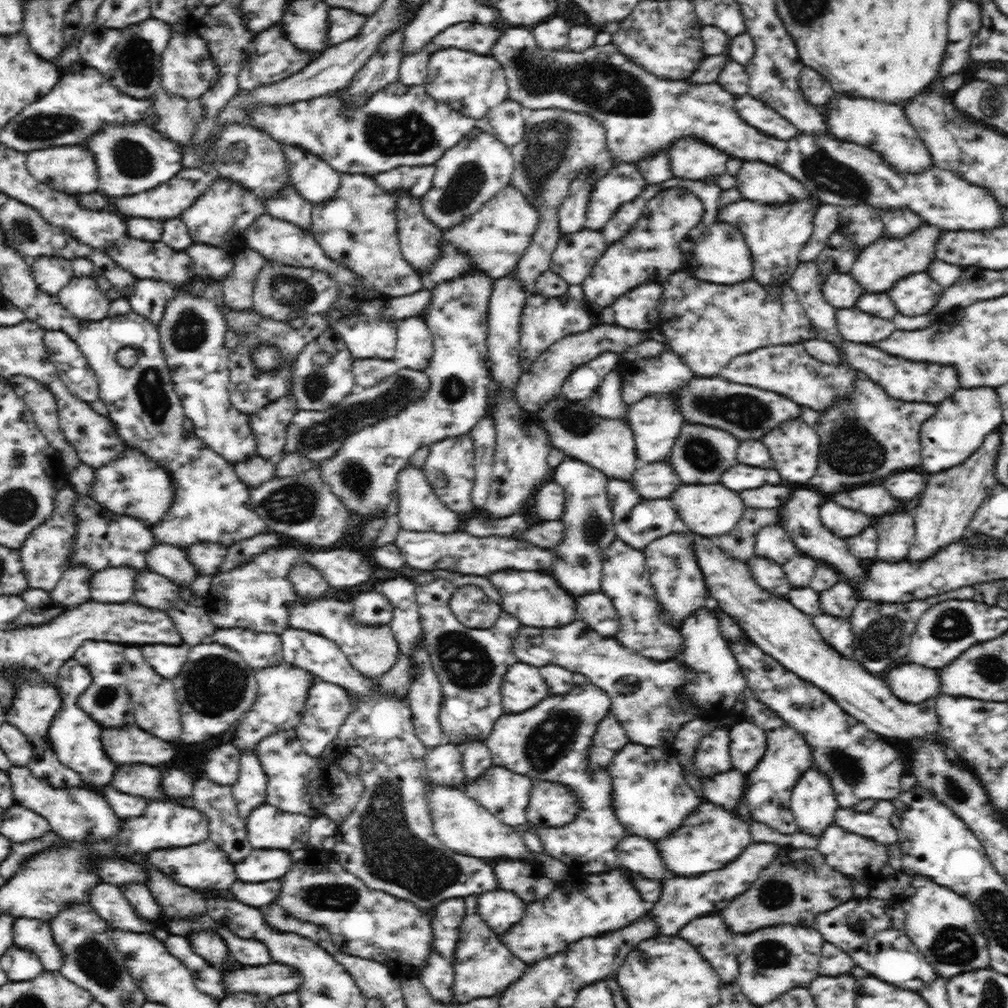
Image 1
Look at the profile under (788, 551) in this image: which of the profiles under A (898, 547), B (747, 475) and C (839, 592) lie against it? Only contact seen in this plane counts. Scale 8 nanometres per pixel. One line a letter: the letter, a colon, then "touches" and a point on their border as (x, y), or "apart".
A: apart
B: apart
C: apart

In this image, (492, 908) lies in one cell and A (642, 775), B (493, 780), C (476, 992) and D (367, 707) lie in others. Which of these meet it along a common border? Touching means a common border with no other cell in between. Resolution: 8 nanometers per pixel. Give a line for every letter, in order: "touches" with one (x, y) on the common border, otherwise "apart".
A: apart
B: apart
C: touches (483, 920)
D: touches (488, 891)

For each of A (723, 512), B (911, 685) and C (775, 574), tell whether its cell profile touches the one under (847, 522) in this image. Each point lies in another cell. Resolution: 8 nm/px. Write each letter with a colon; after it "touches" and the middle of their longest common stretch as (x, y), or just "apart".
A: apart
B: apart
C: apart

